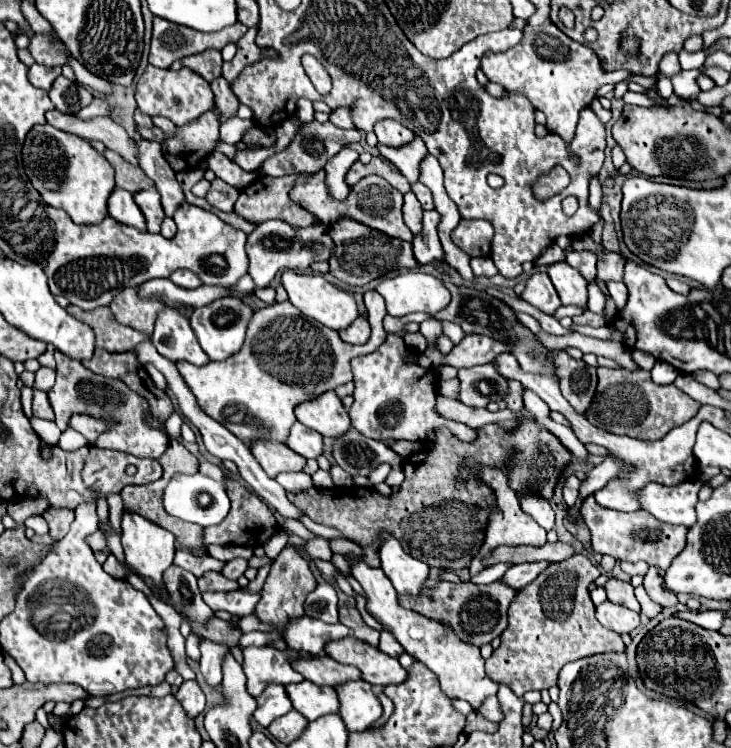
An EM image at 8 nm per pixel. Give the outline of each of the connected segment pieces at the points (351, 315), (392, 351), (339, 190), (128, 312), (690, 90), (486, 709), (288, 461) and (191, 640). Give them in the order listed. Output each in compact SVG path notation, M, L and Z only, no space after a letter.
M285 270L281 274L281 284L289 294L289 300L307 316L315 318L317 322L321 322L327 328L333 330L343 330L347 328L357 316L357 304L353 294L329 284L321 274L303 274L303 272L295 272L295 270Z
M389 334L387 340L371 354L367 356L357 356L351 360L351 366L353 366L353 382L355 382L355 392L353 392L353 398L355 402L351 404L349 408L349 418L351 418L351 426L357 428L363 436L367 438L375 438L375 440L427 440L427 432L433 432L441 426L447 426L453 434L457 434L459 438L463 440L471 440L475 438L475 430L461 424L461 422L453 422L453 420L445 420L441 418L437 412L435 412L435 396L437 396L437 376L433 370L425 370L421 366L417 366L415 362L409 362L405 364L403 360L405 358L415 358L417 354L411 352L405 344L403 344L403 338L395 336L395 334Z
M347 146L327 162L327 166L325 166L325 184L327 184L327 190L329 190L331 198L335 198L335 200L345 200L347 198L349 190L345 188L343 178L345 178L347 170L351 168L351 164L355 160L357 160L357 152Z
M127 288L115 296L109 308L113 316L123 318L127 326L151 336L155 314L163 308L163 304L159 300L143 300L137 296L137 288Z
M683 70L683 72L677 72L675 76L671 76L673 92L677 96L693 96L693 94L699 94L699 86L695 82L697 76L699 76L699 70Z
M497 696L486 698L485 704L481 706L479 713L481 713L485 718L489 718L492 722L501 722L501 720L503 720L503 710L501 710L501 706L499 706Z
M251 440L251 454L255 454L255 460L263 466L271 478L275 478L281 472L301 472L305 466L305 458L289 450L285 444L271 442L271 440Z
M191 632L185 640L185 648L187 648L187 656L193 658L193 660L199 660L201 658L201 652L199 652L199 638Z

